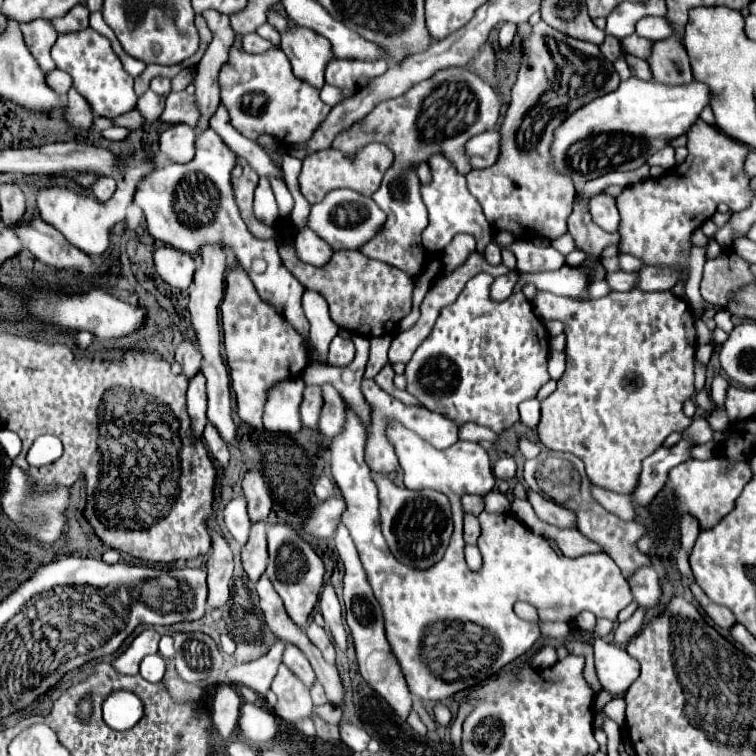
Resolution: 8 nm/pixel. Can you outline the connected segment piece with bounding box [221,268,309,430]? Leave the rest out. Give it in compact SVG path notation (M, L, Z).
M233 268L225 278L225 298L221 302L221 326L231 368L231 386L237 394L237 414L245 424L261 430L265 392L279 380L299 376L309 364L309 352L301 334L271 306L259 300L253 282L243 268Z

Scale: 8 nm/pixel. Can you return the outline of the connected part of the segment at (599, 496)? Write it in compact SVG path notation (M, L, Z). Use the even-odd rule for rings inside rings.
M593 486L593 496L595 496L595 500L599 500L601 506L605 506L609 512L619 516L621 520L629 522L629 520L637 518L637 510L635 510L635 504L633 504L631 496L615 494L615 492L597 488L597 486Z

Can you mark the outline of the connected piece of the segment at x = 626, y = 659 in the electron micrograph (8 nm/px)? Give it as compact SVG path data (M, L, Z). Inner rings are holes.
M593 640L597 676L605 690L625 692L639 676L639 664L623 648L605 640Z

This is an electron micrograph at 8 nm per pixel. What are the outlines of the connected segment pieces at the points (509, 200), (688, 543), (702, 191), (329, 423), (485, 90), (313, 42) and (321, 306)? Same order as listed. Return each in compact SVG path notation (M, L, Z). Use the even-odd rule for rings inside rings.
M541 20L539 24L531 28L527 36L521 38L523 64L519 68L517 82L511 90L511 104L507 108L505 122L501 126L501 156L497 164L493 168L471 170L467 174L469 192L483 206L483 212L489 224L495 230L513 232L519 240L531 240L537 236L555 240L567 232L567 218L573 208L575 188L573 188L573 180L569 180L569 176L561 174L553 166L553 158L549 152L551 142L553 142L553 132L577 108L581 108L583 104L589 104L591 100L607 92L613 92L619 86L619 74L601 56L599 46L585 42L585 40L571 38L569 40L571 48L585 52L587 58L593 56L585 60L591 68L591 86L583 86L579 90L581 100L569 100L563 108L545 108L545 104L539 102L541 92L545 92L545 88L553 84L553 60L549 60L549 48L545 48L545 36L561 38L563 34L559 34L557 30L553 30Z
M684 514L680 525L680 541L684 550L689 554L697 536L699 525L697 520L689 514Z
M697 120L687 132L689 156L683 164L669 170L661 178L649 178L641 184L627 186L615 198L617 210L623 210L619 226L621 244L619 252L637 256L645 266L683 266L687 268L687 256L691 248L691 234L705 218L711 218L717 204L725 202L731 212L745 210L755 196L749 190L751 178L741 172L747 148L745 144L731 140L721 130Z
M331 384L321 386L321 390L323 390L323 408L317 430L323 436L333 438L337 436L337 432L341 432L341 424L345 422L345 402Z
M463 66L437 72L437 76L423 80L421 84L409 88L409 92L379 102L371 114L337 134L331 148L337 148L345 154L353 154L369 142L383 142L395 154L395 162L389 172L385 172L381 188L373 194L373 200L377 200L387 214L387 222L383 232L369 240L365 248L361 248L367 258L391 264L409 276L417 276L423 270L425 248L421 244L421 232L427 226L427 212L419 194L419 178L413 172L413 166L427 162L433 152L445 152L447 156L453 156L457 170L467 174L471 170L465 152L467 140L485 130L493 130L499 114L501 104L495 90Z
M293 26L281 34L279 48L287 54L297 78L309 80L309 84L315 88L323 86L325 64L333 58L329 42L323 36L309 28Z
M305 292L303 294L303 310L311 324L311 344L321 354L321 362L325 362L325 352L329 350L329 342L337 336L339 326L333 324L329 316L329 306L325 304L325 298L321 298L317 292Z

